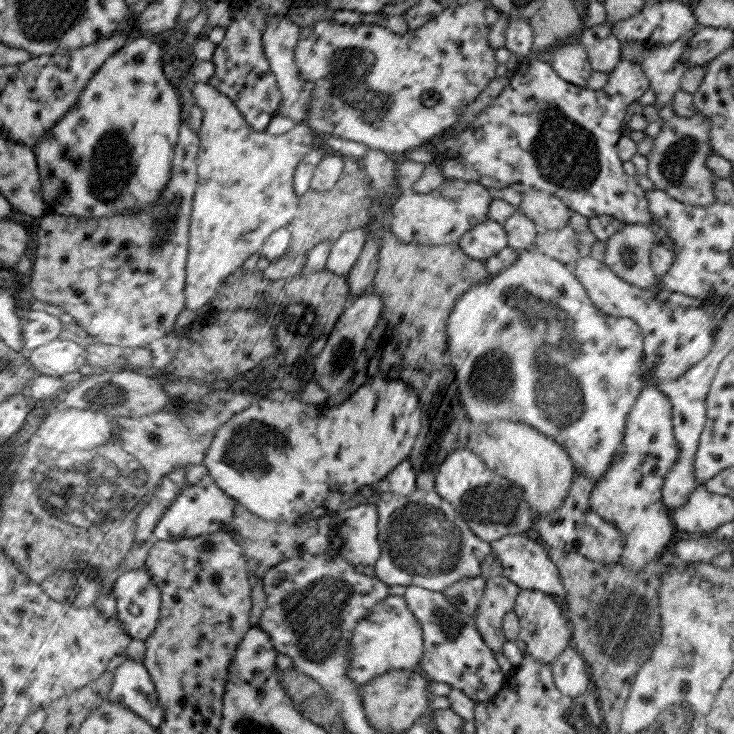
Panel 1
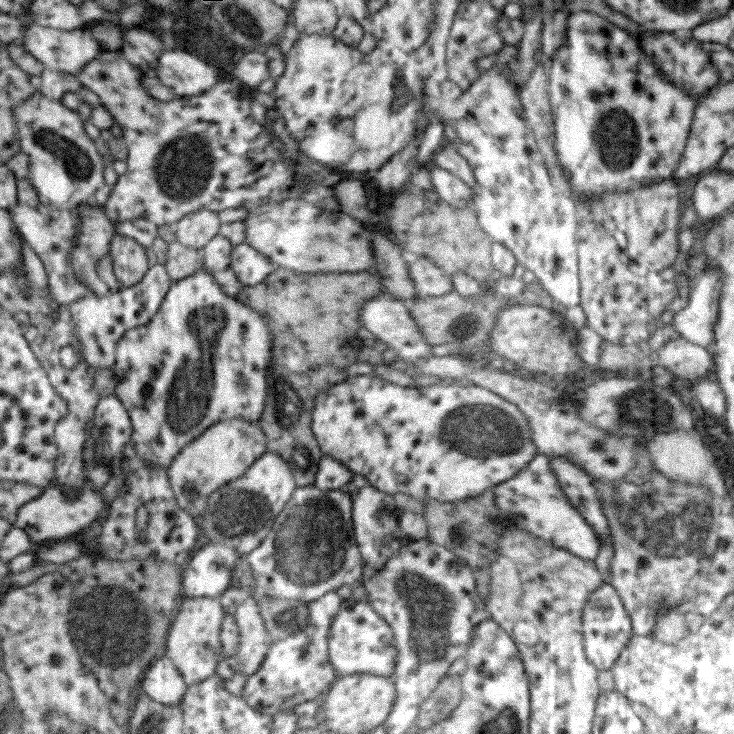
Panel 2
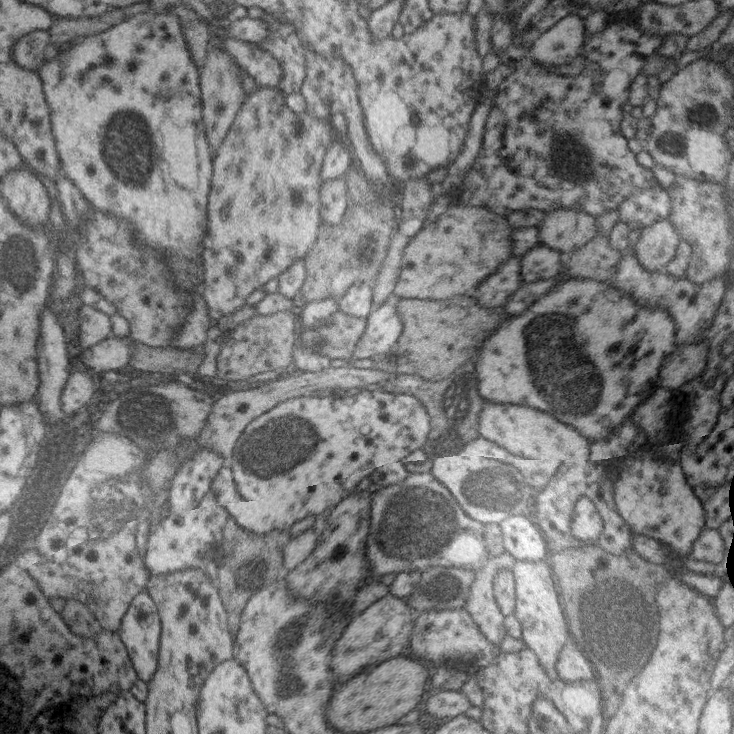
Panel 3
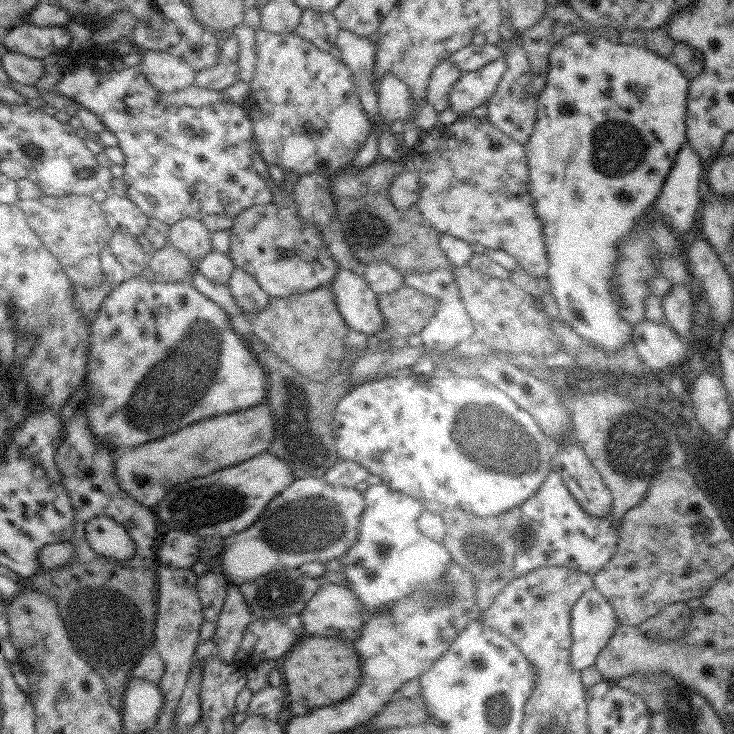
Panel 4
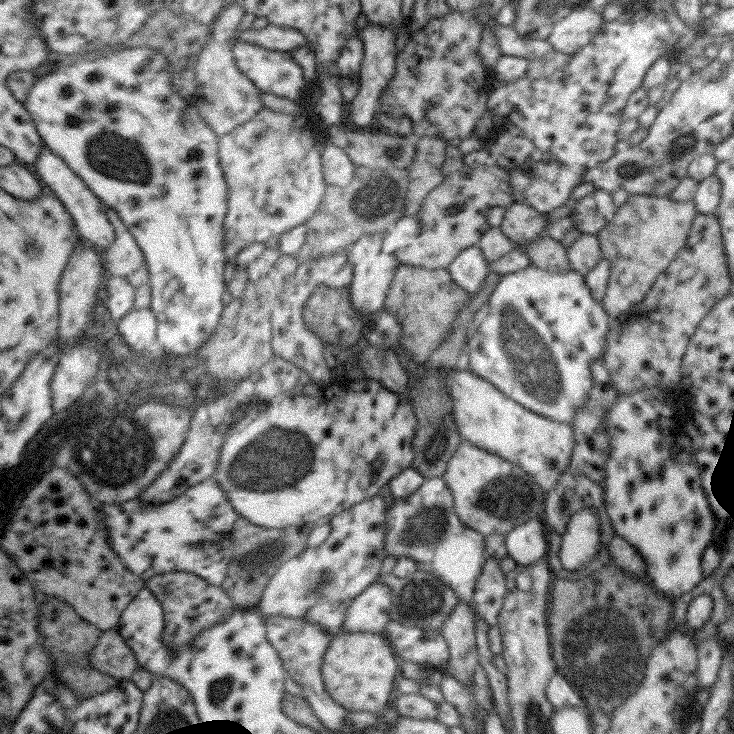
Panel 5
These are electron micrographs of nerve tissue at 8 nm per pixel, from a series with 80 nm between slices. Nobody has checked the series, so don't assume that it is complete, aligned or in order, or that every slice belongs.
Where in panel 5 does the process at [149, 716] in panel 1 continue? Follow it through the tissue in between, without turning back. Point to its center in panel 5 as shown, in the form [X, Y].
[112, 719]

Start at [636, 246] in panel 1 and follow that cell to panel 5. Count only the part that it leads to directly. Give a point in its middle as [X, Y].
[585, 252]

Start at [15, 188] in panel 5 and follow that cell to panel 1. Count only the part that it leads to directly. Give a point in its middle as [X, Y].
[4, 242]

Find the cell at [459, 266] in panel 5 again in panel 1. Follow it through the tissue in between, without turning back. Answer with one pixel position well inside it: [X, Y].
[486, 238]

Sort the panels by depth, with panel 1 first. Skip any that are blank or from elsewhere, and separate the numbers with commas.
1, 2, 3, 4, 5

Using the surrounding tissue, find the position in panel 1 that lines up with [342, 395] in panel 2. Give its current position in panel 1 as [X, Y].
[389, 403]

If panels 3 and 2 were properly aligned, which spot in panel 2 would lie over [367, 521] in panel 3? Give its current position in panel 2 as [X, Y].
[353, 523]

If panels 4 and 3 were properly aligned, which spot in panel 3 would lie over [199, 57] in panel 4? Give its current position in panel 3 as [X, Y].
[526, 29]

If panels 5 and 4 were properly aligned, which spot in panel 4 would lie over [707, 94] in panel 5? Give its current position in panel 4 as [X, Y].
[38, 131]

